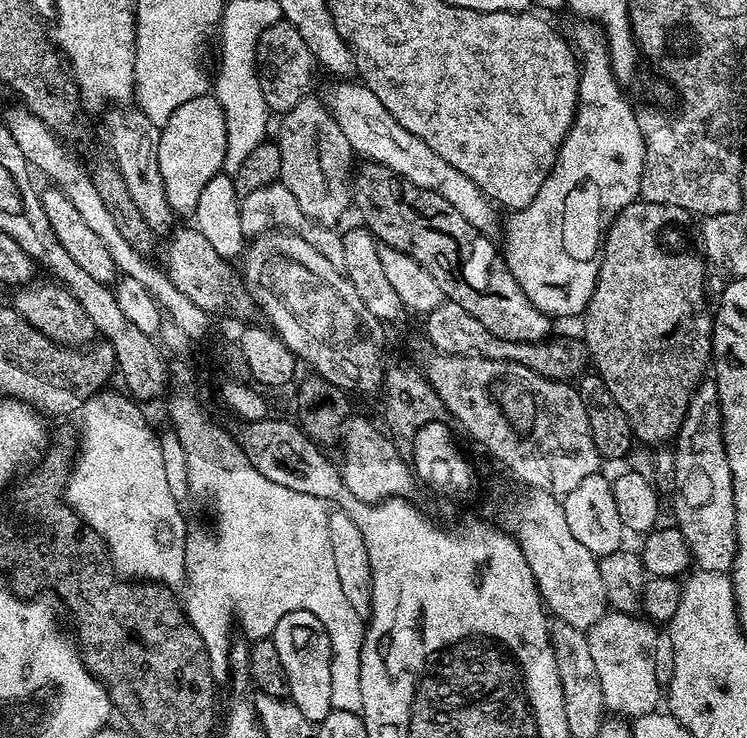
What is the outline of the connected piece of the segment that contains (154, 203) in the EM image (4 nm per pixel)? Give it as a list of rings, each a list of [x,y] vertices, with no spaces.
[[[128,110],[109,111],[109,116],[104,120],[105,126],[108,127],[108,148],[112,151],[111,163],[115,164],[122,174],[122,182],[126,182],[130,198],[134,198],[134,206],[138,206],[142,218],[146,218],[146,226],[150,226],[150,230],[157,234],[171,233],[174,228],[174,211],[166,198],[166,186],[163,185],[158,162],[161,125],[150,122],[150,118],[146,118],[142,111],[124,111]]]

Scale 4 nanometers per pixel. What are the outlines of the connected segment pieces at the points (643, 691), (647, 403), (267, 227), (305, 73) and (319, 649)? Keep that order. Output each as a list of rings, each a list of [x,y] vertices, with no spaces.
[[[615,610],[609,611],[595,626],[587,629],[590,658],[594,658],[594,670],[598,670],[604,706],[609,713],[620,718],[635,718],[661,707],[662,685],[654,674],[652,657],[657,633],[657,629],[647,619]]]
[[[641,200],[633,201],[630,206],[626,206],[620,211],[619,215],[615,217],[605,235],[605,242],[601,249],[599,274],[596,279],[594,294],[591,295],[591,300],[587,304],[583,314],[584,320],[584,336],[582,335],[582,342],[589,355],[591,363],[595,364],[596,372],[604,382],[606,382],[607,389],[613,395],[614,400],[621,407],[622,412],[626,414],[627,421],[632,427],[632,435],[637,441],[640,440],[644,444],[662,444],[664,446],[668,440],[671,441],[679,432],[682,424],[682,418],[685,417],[686,410],[689,408],[689,400],[692,397],[694,389],[705,379],[707,375],[706,368],[711,363],[712,353],[712,322],[713,315],[706,304],[706,286],[704,284],[704,268],[706,269],[705,261],[696,253],[690,254],[691,251],[685,250],[683,252],[669,251],[660,243],[660,235],[671,226],[680,226],[684,220],[688,220],[690,213],[682,209],[680,206],[671,206],[666,203],[650,202],[646,203]]]
[[[282,182],[258,186],[258,190],[250,190],[250,194],[246,194],[241,199],[240,217],[245,237],[255,238],[277,230],[291,232],[293,236],[302,238],[302,242],[310,242],[310,246],[314,246],[314,250],[318,250],[318,254],[326,258],[329,269],[342,270],[346,266],[341,233],[335,227],[319,224],[306,214],[302,214],[302,206],[294,202],[294,194],[290,194],[290,190]]]
[[[281,18],[277,24],[266,26],[258,38],[256,47],[256,73],[262,86],[262,98],[266,98],[269,113],[283,114],[294,110],[298,102],[309,99],[312,79],[318,73],[318,65],[313,60],[306,42],[298,35],[298,30]]]
[[[294,610],[276,623],[270,638],[288,679],[292,703],[298,706],[298,710],[302,710],[302,714],[310,722],[326,719],[334,710],[330,702],[332,647],[322,625],[306,610]]]

